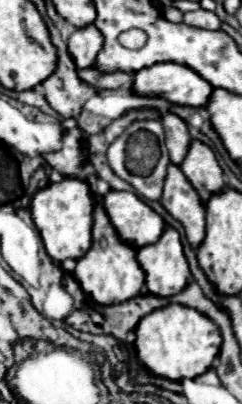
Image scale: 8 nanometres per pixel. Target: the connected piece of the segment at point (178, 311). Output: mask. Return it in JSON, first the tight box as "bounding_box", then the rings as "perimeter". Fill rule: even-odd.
{"bounding_box":[136,303,222,381],"perimeter":[[[170,303],[146,315],[136,327],[136,351],[138,359],[156,375],[182,381],[186,377],[198,377],[206,373],[222,347],[222,335],[218,325],[198,309]]]}

